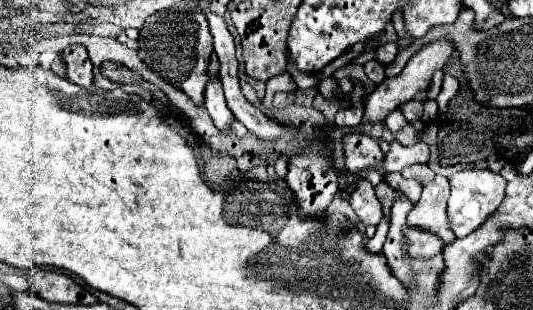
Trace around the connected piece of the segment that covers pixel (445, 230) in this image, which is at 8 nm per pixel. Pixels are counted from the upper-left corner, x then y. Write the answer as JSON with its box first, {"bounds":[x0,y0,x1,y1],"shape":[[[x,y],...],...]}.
{"bounds":[409,176,455,244],"shape":[[[435,176],[435,180],[423,186],[423,194],[419,202],[409,212],[411,224],[437,232],[437,236],[441,236],[445,244],[453,242],[455,238],[449,226],[447,198],[449,198],[449,180],[445,176]]]}

